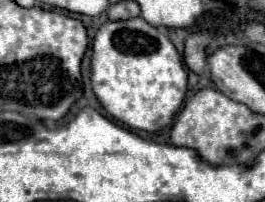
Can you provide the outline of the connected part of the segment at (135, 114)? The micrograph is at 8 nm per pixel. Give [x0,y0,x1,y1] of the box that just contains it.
[91,17,187,131]

